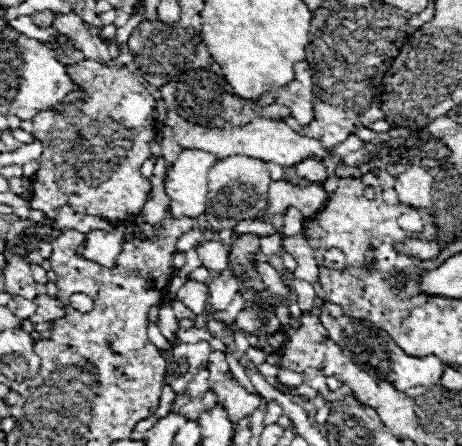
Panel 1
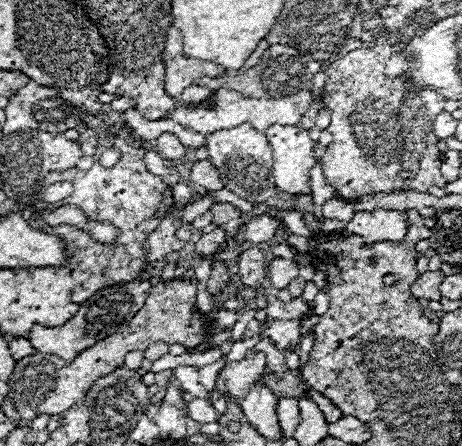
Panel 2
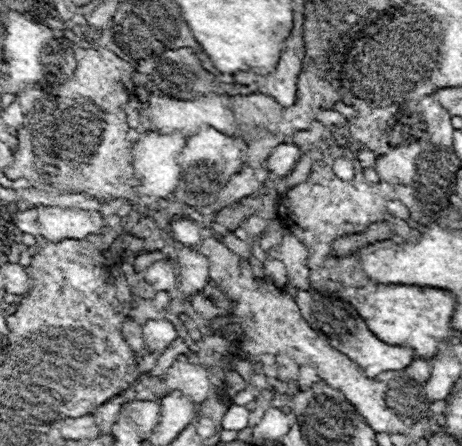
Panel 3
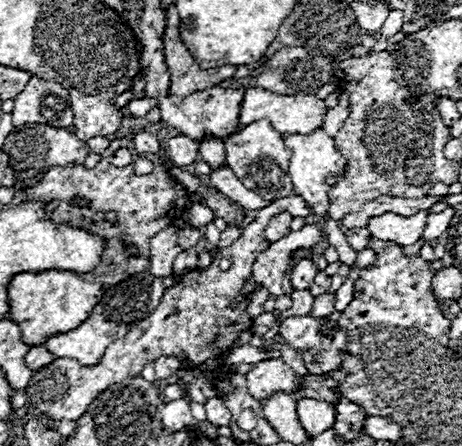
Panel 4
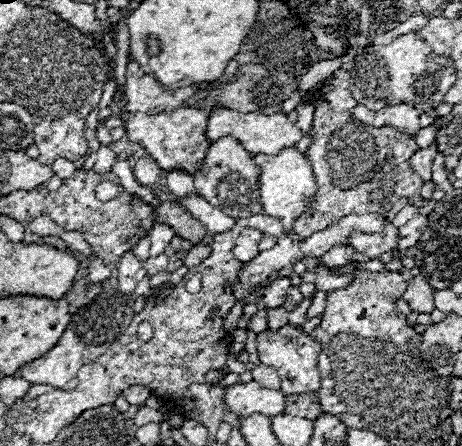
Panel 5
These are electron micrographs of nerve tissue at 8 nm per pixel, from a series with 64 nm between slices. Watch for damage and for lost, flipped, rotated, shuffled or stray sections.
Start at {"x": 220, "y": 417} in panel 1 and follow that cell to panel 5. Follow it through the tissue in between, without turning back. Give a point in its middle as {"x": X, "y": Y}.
{"x": 255, "y": 429}

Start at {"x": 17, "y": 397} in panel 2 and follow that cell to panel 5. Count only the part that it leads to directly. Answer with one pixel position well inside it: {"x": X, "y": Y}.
{"x": 185, "y": 345}

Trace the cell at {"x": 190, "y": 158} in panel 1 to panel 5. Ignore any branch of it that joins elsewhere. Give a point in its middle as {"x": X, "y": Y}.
{"x": 285, "y": 184}

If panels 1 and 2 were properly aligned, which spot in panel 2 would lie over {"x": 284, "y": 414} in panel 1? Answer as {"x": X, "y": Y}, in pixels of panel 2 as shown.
{"x": 185, "y": 385}

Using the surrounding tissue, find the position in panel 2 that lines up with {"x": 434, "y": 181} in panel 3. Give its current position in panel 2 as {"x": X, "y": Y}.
{"x": 20, "y": 163}

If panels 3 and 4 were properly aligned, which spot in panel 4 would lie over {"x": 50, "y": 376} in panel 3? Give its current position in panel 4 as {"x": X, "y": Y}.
{"x": 403, "y": 378}

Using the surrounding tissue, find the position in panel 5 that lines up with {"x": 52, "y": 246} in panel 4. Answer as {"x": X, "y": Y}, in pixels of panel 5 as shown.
{"x": 20, "y": 272}

